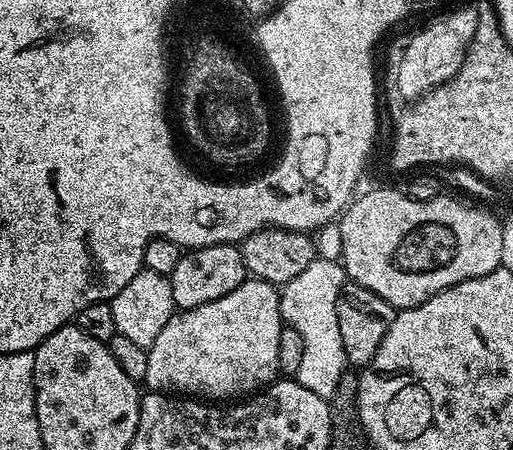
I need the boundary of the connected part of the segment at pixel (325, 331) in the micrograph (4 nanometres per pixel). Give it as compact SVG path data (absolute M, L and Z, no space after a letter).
M316 257L301 274L282 287L280 304L283 321L297 329L304 345L301 368L297 380L305 388L316 390L318 394L334 394L341 376L348 369L345 344L341 344L341 328L337 324L337 304L339 294L348 281L342 261Z

